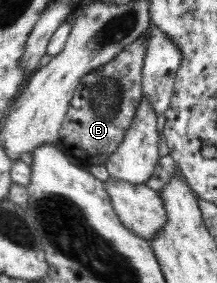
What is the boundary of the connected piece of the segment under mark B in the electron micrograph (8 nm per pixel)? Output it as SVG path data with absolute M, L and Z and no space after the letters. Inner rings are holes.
M138 38L132 45L105 65L86 74L75 93L59 128L58 143L65 154L81 166L105 164L122 142L124 133L136 116L143 95L142 68L149 40Z

